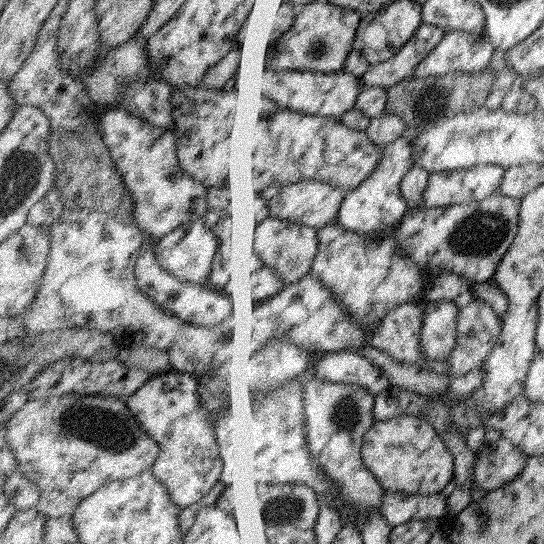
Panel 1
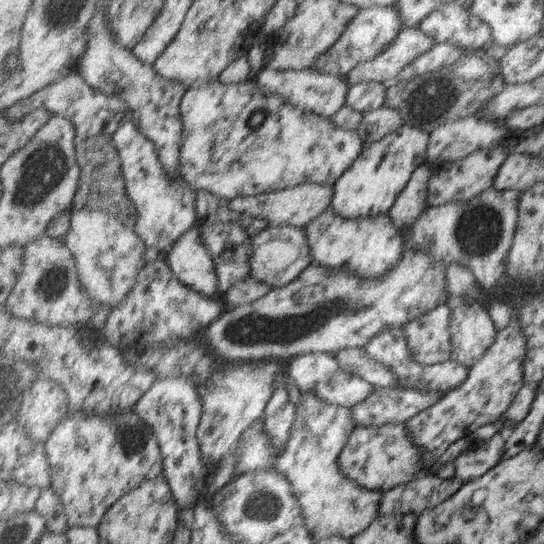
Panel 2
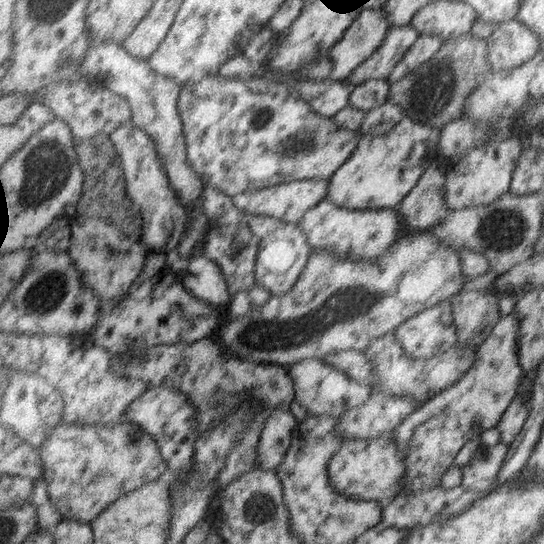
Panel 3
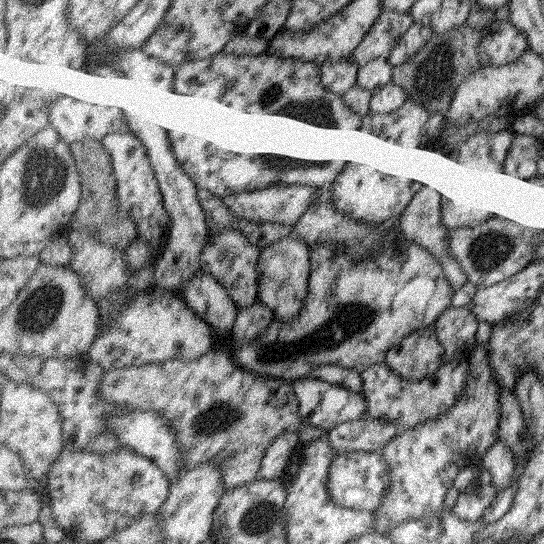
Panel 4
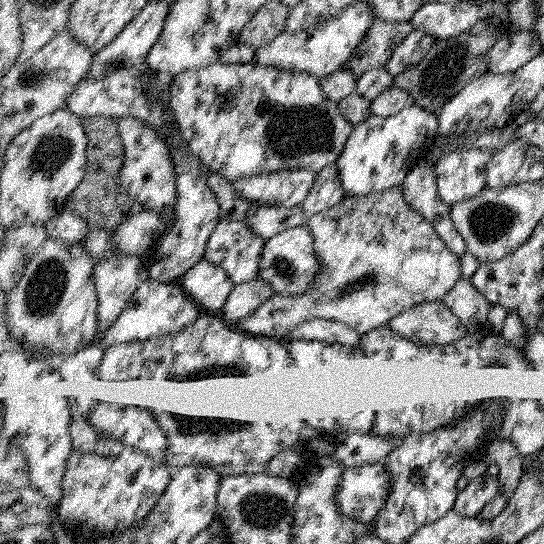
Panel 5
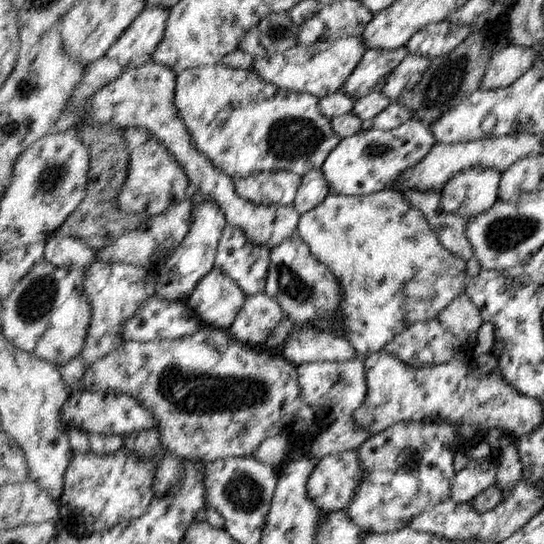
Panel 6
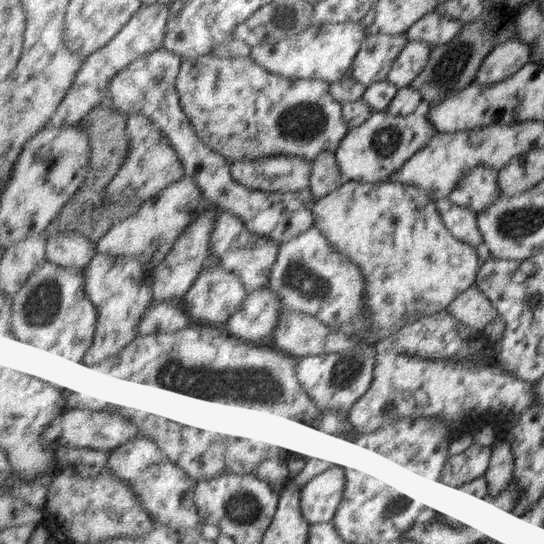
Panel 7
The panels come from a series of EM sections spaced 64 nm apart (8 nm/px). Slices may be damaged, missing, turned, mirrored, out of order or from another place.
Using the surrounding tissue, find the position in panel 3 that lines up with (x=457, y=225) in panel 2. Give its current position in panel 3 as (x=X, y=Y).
(x=472, y=227)

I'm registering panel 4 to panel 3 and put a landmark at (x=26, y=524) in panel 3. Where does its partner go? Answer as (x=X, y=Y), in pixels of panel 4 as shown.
(x=30, y=539)

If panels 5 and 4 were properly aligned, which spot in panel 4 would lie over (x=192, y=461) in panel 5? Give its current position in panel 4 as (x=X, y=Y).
(x=191, y=472)

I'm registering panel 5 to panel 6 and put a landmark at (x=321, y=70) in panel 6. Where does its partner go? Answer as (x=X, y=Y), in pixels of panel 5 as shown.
(x=322, y=46)

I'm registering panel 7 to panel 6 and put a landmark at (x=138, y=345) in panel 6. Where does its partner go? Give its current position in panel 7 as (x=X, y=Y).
(x=139, y=342)

